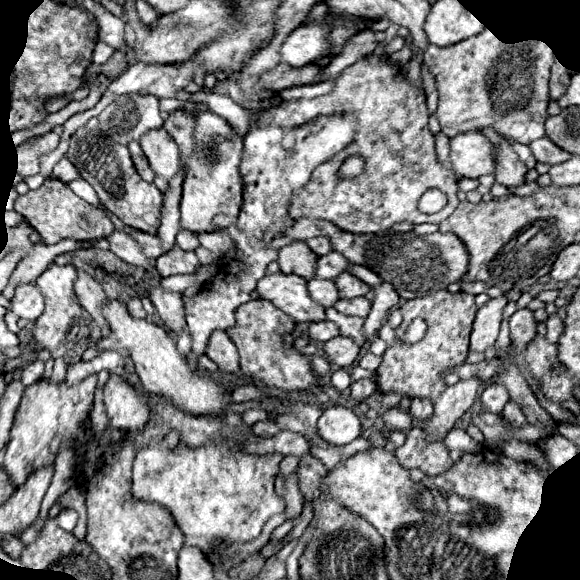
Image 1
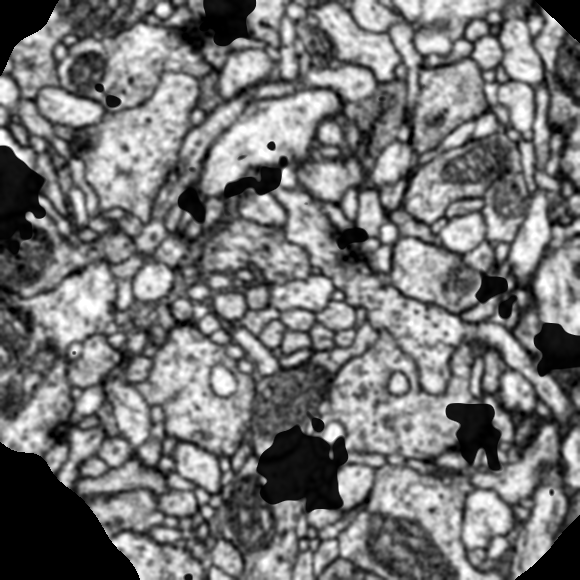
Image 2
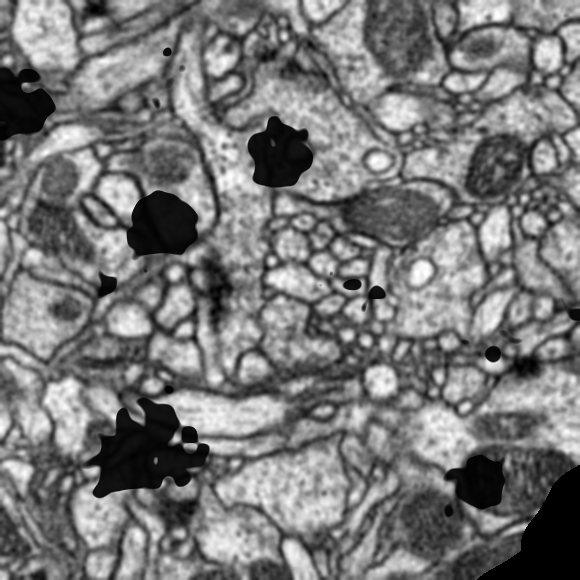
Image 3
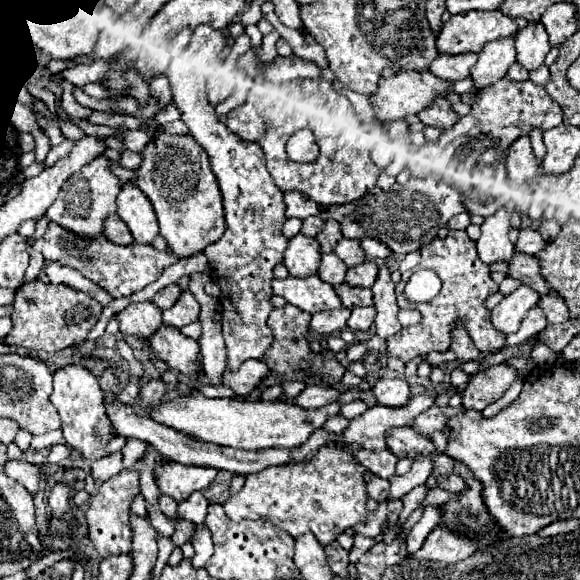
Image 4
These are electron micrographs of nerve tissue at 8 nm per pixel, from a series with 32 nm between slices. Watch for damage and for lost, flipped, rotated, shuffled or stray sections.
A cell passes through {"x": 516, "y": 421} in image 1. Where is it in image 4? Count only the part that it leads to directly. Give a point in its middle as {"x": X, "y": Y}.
{"x": 556, "y": 311}

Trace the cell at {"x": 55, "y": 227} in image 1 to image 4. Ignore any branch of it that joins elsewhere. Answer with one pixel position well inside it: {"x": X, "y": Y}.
{"x": 46, "y": 318}

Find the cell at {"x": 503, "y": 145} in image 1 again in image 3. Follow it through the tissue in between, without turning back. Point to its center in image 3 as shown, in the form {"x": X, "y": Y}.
{"x": 445, "y": 117}

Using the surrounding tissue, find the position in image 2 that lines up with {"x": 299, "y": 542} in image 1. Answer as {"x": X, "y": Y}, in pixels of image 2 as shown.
{"x": 60, "y": 216}

